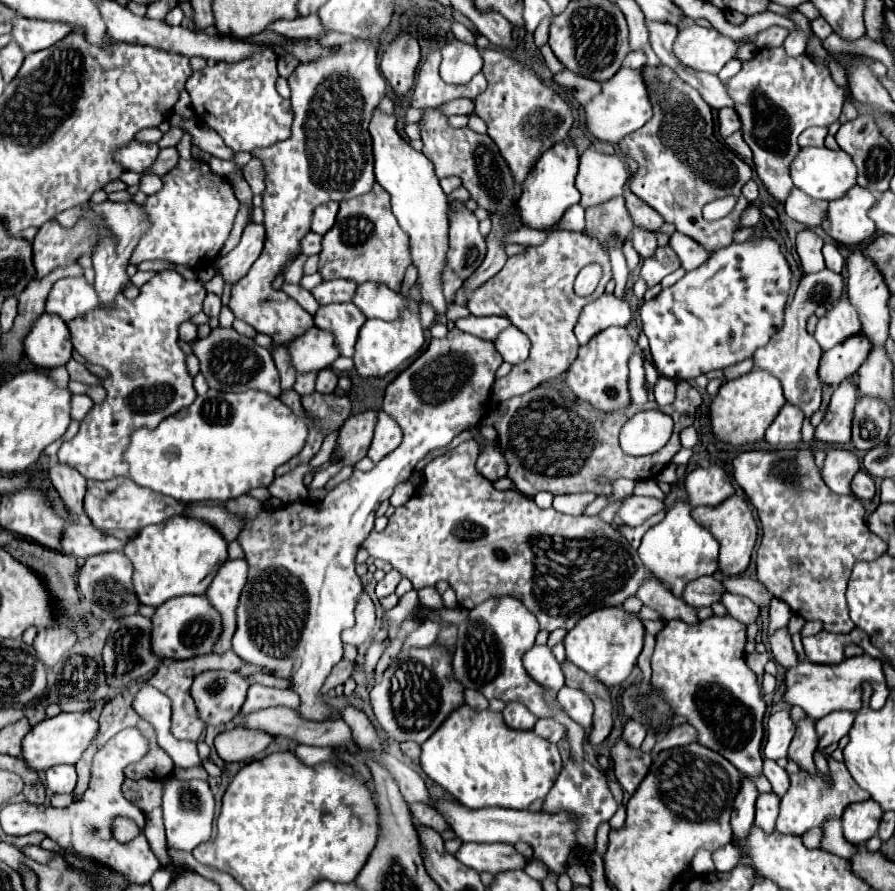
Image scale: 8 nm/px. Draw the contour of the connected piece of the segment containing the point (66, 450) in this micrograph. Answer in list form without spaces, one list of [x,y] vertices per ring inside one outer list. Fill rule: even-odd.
[[[163,270],[141,286],[141,292],[135,300],[127,300],[121,292],[117,294],[113,306],[97,306],[85,316],[69,322],[73,348],[87,362],[103,366],[109,376],[101,380],[101,386],[107,390],[107,398],[101,404],[95,404],[81,422],[79,432],[69,442],[63,442],[59,448],[59,462],[75,468],[87,480],[109,480],[127,474],[127,466],[121,462],[121,452],[127,446],[129,434],[141,426],[155,428],[163,418],[187,408],[197,398],[193,376],[189,374],[185,354],[179,348],[179,326],[203,310],[205,296],[207,292],[201,280],[185,280],[173,270]]]

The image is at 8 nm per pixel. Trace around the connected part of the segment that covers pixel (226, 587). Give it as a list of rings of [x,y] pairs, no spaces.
[[[227,560],[219,568],[217,576],[213,578],[207,590],[209,602],[213,604],[213,608],[221,612],[225,624],[221,638],[215,644],[215,652],[225,652],[231,648],[231,636],[235,632],[235,608],[241,596],[241,588],[245,586],[247,580],[247,570],[249,564],[245,564],[245,560]]]

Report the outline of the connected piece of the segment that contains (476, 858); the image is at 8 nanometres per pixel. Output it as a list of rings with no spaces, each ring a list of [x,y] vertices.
[[[465,842],[461,848],[455,852],[457,860],[461,864],[475,868],[477,872],[505,872],[505,870],[515,870],[523,868],[525,860],[515,852],[511,844],[477,844],[477,842]]]

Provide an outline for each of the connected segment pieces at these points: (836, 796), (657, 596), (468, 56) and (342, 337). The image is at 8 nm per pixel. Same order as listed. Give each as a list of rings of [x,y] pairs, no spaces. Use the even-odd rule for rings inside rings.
[[[829,758],[829,778],[821,772],[805,772],[799,770],[797,774],[791,774],[791,788],[781,798],[781,812],[777,818],[777,830],[781,834],[797,834],[803,836],[811,828],[821,828],[827,820],[839,820],[843,810],[853,802],[869,800],[869,794],[861,788],[857,788],[855,780],[849,776],[849,770],[843,762],[837,762]]]
[[[647,580],[645,586],[641,586],[635,594],[643,606],[649,606],[653,610],[657,610],[659,614],[663,614],[667,620],[685,620],[689,624],[695,624],[697,622],[697,616],[695,616],[695,608],[685,604],[681,598],[673,596],[663,584],[655,582],[655,580]]]
[[[453,40],[441,50],[441,54],[441,78],[447,84],[467,84],[483,68],[483,60],[475,44]]]
[[[341,302],[321,306],[313,318],[317,328],[329,330],[335,336],[335,346],[339,348],[341,356],[353,358],[353,346],[361,326],[365,324],[365,316],[351,302]]]

